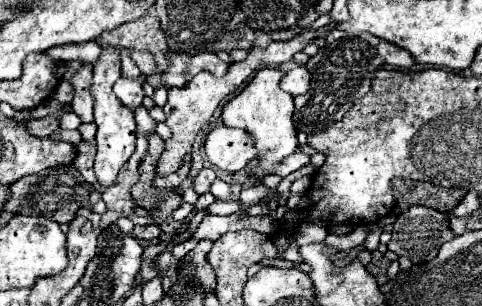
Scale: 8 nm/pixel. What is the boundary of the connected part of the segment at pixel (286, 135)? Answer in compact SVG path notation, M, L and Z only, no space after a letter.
M272 68L260 70L254 76L254 80L234 100L230 100L224 106L224 112L222 112L224 126L242 128L244 132L248 132L254 138L254 144L256 144L254 162L256 162L256 166L252 170L252 176L256 180L262 180L262 178L270 176L272 168L276 164L280 164L286 156L290 156L298 148L296 130L294 130L294 122L292 122L294 98L288 96L284 90L280 90L282 74L284 72L272 70Z

